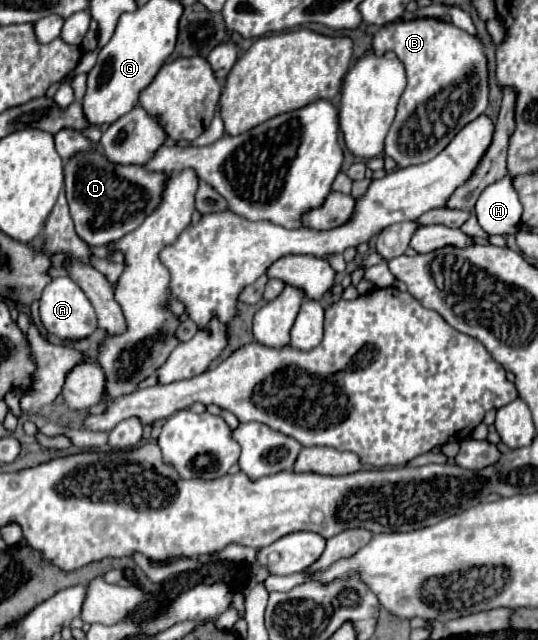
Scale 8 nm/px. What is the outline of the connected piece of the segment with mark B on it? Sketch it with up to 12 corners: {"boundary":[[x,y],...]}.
{"boundary":[[434,17],[382,25],[408,77],[384,153],[436,157],[488,107],[480,35]]}

